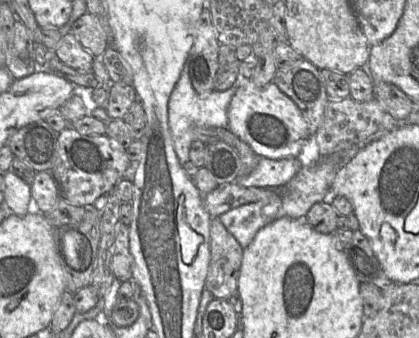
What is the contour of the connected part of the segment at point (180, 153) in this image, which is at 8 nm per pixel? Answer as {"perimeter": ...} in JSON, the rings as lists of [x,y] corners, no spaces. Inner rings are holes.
{"perimeter":[[[188,59],[181,76],[173,89],[168,102],[168,121],[174,149],[181,165],[189,160],[189,150],[194,140],[194,129],[197,127],[228,128],[228,107],[232,97],[240,86],[239,76],[234,85],[224,91],[213,90],[209,94],[199,94],[193,87],[189,75]]]}

